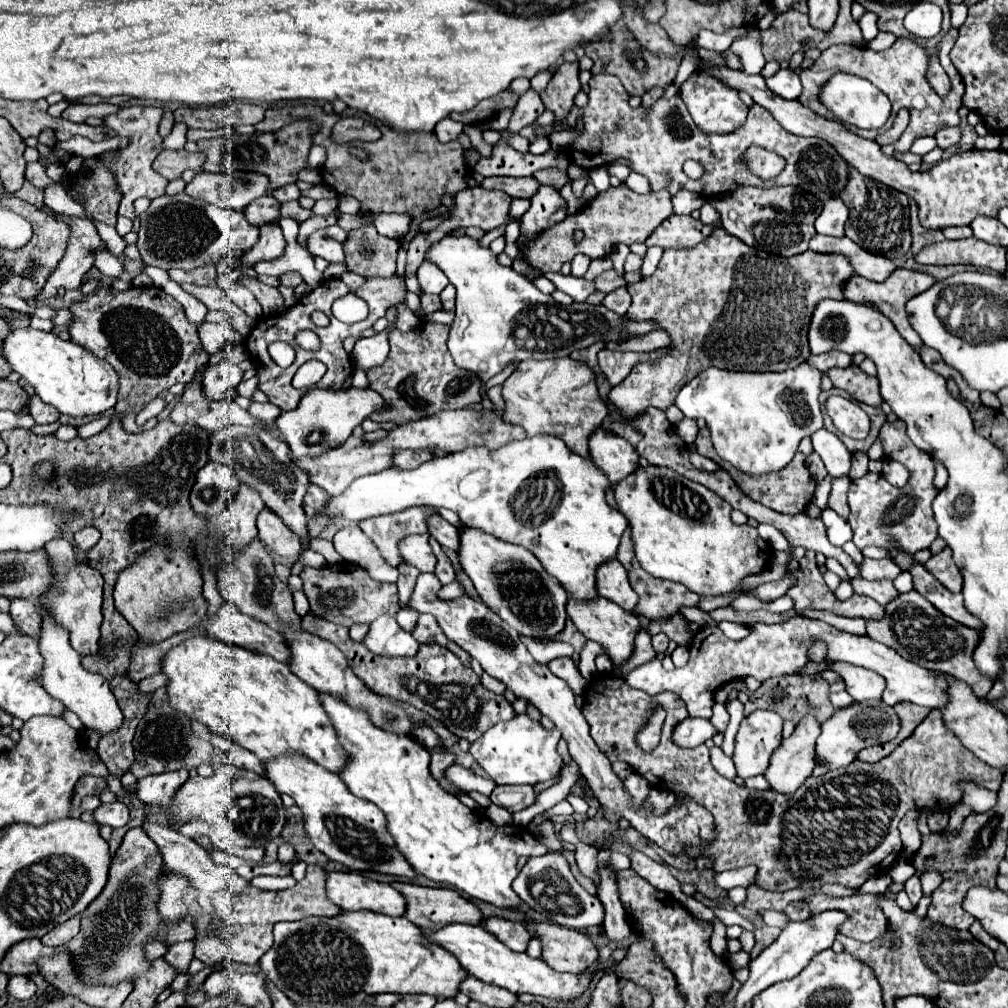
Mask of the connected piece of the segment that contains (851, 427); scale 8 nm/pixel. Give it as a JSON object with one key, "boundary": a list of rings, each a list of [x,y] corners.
{"boundary":[[[830,396],[826,400],[826,410],[828,416],[832,418],[834,426],[850,436],[850,438],[866,438],[868,430],[870,430],[870,418],[868,414],[852,400],[840,398],[840,396]]]}

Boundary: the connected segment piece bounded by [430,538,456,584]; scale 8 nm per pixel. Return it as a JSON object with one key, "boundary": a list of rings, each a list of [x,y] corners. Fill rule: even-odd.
{"boundary":[[[430,538],[430,546],[432,546],[432,552],[434,552],[436,560],[438,560],[438,564],[436,564],[436,576],[440,578],[440,582],[442,582],[442,584],[450,584],[450,582],[454,582],[454,580],[456,580],[456,576],[454,576],[454,568],[452,568],[452,564],[450,564],[448,556],[444,554],[442,546],[440,546],[434,538]]]}

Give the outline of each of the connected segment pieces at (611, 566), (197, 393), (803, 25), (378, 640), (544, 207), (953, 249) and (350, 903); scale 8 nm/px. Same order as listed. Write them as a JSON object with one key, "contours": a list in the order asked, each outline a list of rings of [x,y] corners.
{"contours":[[[[616,558],[606,560],[604,564],[598,566],[596,590],[598,590],[598,594],[616,602],[620,608],[624,608],[628,612],[634,610],[634,604],[638,602],[638,596],[628,582],[628,572]]],[[[200,382],[184,390],[180,402],[176,402],[176,406],[170,412],[170,420],[174,424],[192,424],[206,432],[216,432],[230,424],[244,424],[244,426],[264,424],[262,420],[252,418],[234,400],[224,400],[224,402],[206,400],[202,396]]],[[[790,8],[774,20],[772,28],[762,32],[764,58],[766,62],[790,60],[792,54],[796,52],[806,52],[810,48],[816,48],[826,34],[828,32],[810,26],[808,14]]],[[[380,616],[370,624],[368,634],[364,636],[362,644],[378,654],[378,656],[390,656],[390,658],[412,658],[418,652],[418,642],[406,632],[394,618]]],[[[540,186],[538,192],[532,196],[530,210],[520,218],[522,222],[522,242],[524,238],[530,238],[542,230],[546,230],[550,224],[556,224],[568,216],[568,202],[560,196],[560,190],[554,186]]],[[[978,238],[928,244],[914,256],[914,260],[920,264],[972,264],[1000,274],[1006,270],[1006,250]]],[[[356,870],[326,872],[326,894],[342,910],[372,910],[388,916],[402,916],[406,910],[400,892]]]]}

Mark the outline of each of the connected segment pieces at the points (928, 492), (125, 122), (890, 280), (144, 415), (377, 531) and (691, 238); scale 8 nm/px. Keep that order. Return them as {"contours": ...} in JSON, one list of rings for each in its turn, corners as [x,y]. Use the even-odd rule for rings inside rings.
{"contours":[[[[902,420],[886,422],[880,430],[880,440],[882,440],[886,458],[898,460],[900,464],[908,468],[910,472],[908,488],[894,488],[886,484],[884,478],[872,472],[868,472],[860,480],[854,480],[848,490],[848,506],[850,506],[848,524],[852,526],[852,532],[854,532],[852,542],[858,548],[866,548],[866,546],[888,548],[890,546],[888,542],[894,540],[902,552],[914,554],[918,550],[928,548],[932,540],[938,536],[934,512],[932,512],[932,500],[938,494],[934,486],[932,456],[914,446],[914,442],[906,436],[906,424]]],[[[126,106],[126,108],[120,108],[116,114],[110,114],[104,118],[106,128],[114,130],[116,136],[126,136],[130,140],[130,144],[126,148],[102,154],[102,160],[110,168],[114,182],[116,182],[116,188],[122,194],[120,208],[118,208],[120,216],[134,218],[134,200],[138,200],[142,196],[154,200],[154,198],[164,194],[168,180],[152,170],[154,158],[162,152],[162,138],[158,136],[160,118],[162,118],[162,108],[154,108],[154,106],[146,106],[146,108]]],[[[898,268],[896,272],[892,272],[884,282],[872,282],[866,280],[862,276],[852,276],[850,280],[846,280],[842,284],[842,294],[846,300],[854,300],[854,302],[874,302],[878,304],[878,308],[882,308],[882,312],[886,312],[886,316],[890,316],[890,320],[894,320],[894,326],[898,328],[898,332],[902,334],[902,338],[906,342],[910,342],[914,348],[922,348],[922,340],[920,336],[914,332],[914,328],[910,326],[910,322],[906,322],[906,314],[904,314],[904,304],[908,298],[928,290],[936,280],[924,272],[914,272],[914,270],[906,270],[906,268]]],[[[158,396],[156,400],[152,400],[150,404],[146,404],[138,414],[136,414],[136,422],[140,422],[140,424],[144,424],[146,420],[150,420],[150,418],[154,418],[154,416],[158,416],[160,414],[160,410],[166,406],[166,402]]],[[[408,508],[404,512],[378,516],[360,522],[360,530],[376,544],[382,558],[390,566],[400,564],[398,540],[410,534],[426,534],[426,508]]],[[[672,214],[666,222],[662,222],[646,240],[646,246],[660,248],[692,248],[702,242],[714,226],[706,226],[692,216],[676,216]]]]}

